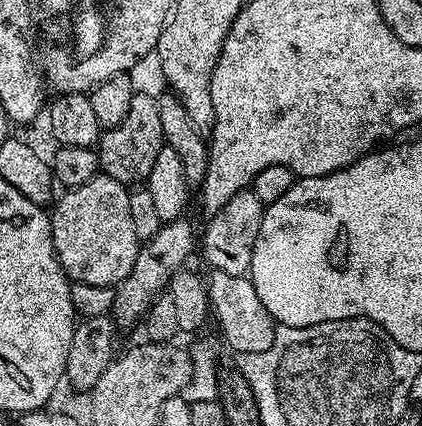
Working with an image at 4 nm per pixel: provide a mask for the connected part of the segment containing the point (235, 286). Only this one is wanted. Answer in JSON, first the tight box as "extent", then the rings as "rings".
{"extent":[205,269,276,355],"rings":[[[211,269],[205,279],[206,294],[210,297],[210,313],[218,321],[222,338],[235,350],[235,355],[255,354],[272,348],[276,323],[274,317],[264,308],[264,300],[256,296],[256,288],[245,274],[220,272]]]}

